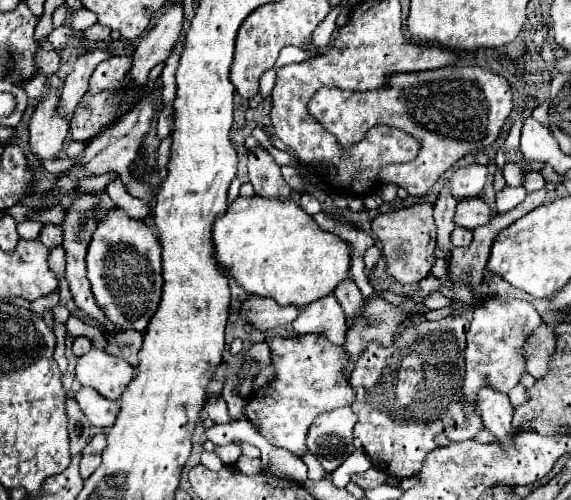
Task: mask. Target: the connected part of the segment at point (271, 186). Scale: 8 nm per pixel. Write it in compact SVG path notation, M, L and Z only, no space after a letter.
M257 148L249 154L249 180L255 188L255 194L263 198L285 202L291 196L291 188L285 184L279 166L263 148Z

